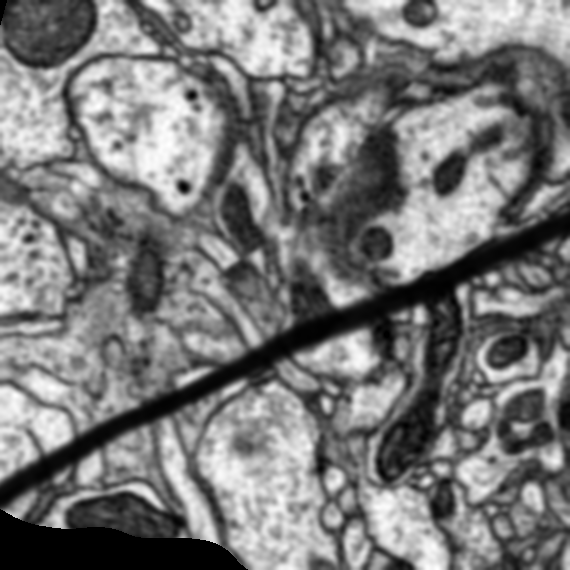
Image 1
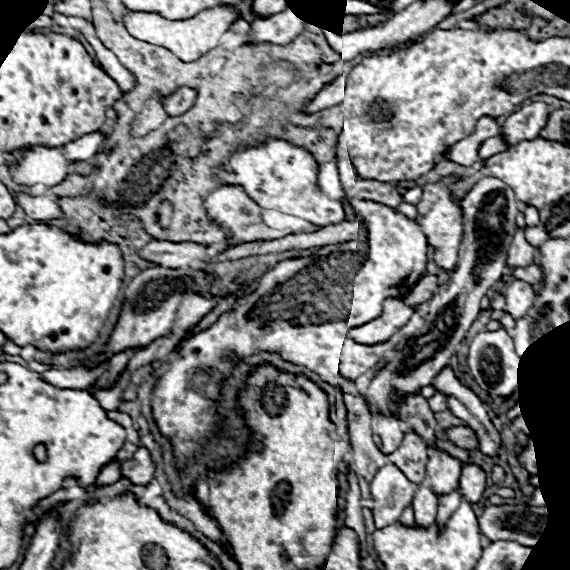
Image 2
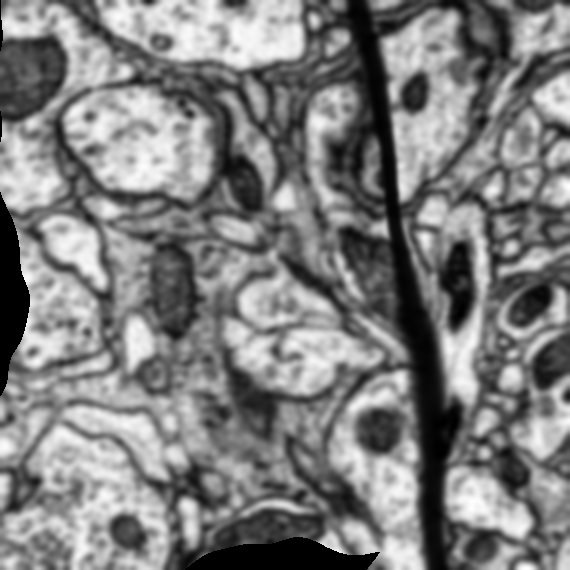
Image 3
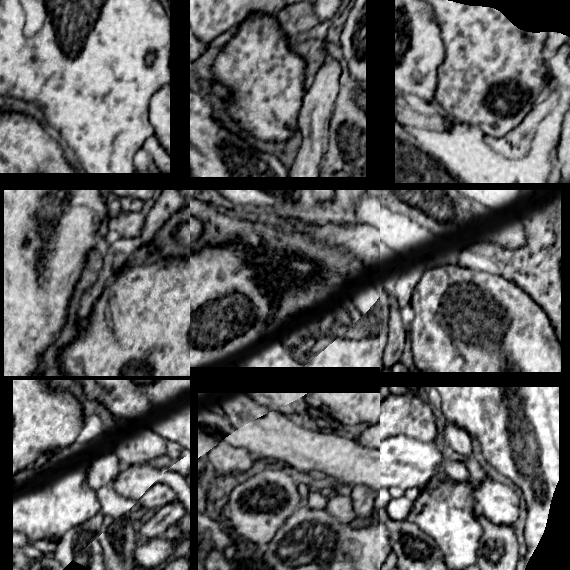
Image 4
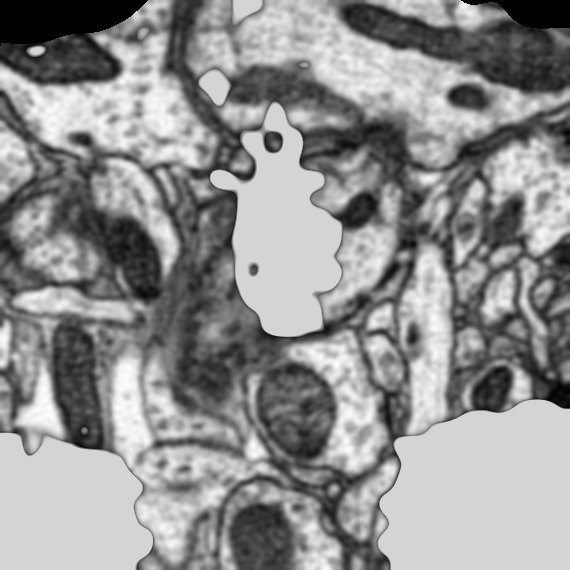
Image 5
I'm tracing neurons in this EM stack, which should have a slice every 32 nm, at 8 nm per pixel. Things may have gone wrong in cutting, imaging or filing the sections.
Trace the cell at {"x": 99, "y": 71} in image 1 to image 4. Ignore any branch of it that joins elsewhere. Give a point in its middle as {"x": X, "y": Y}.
{"x": 270, "y": 80}

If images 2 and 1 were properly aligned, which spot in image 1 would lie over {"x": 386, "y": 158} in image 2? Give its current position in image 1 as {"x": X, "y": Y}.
{"x": 282, "y": 414}

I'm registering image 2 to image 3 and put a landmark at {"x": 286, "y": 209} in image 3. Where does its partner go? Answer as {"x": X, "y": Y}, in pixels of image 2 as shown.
{"x": 196, "y": 300}

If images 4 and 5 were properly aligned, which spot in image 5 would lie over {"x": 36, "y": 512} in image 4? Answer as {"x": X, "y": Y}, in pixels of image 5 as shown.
{"x": 565, "y": 201}

